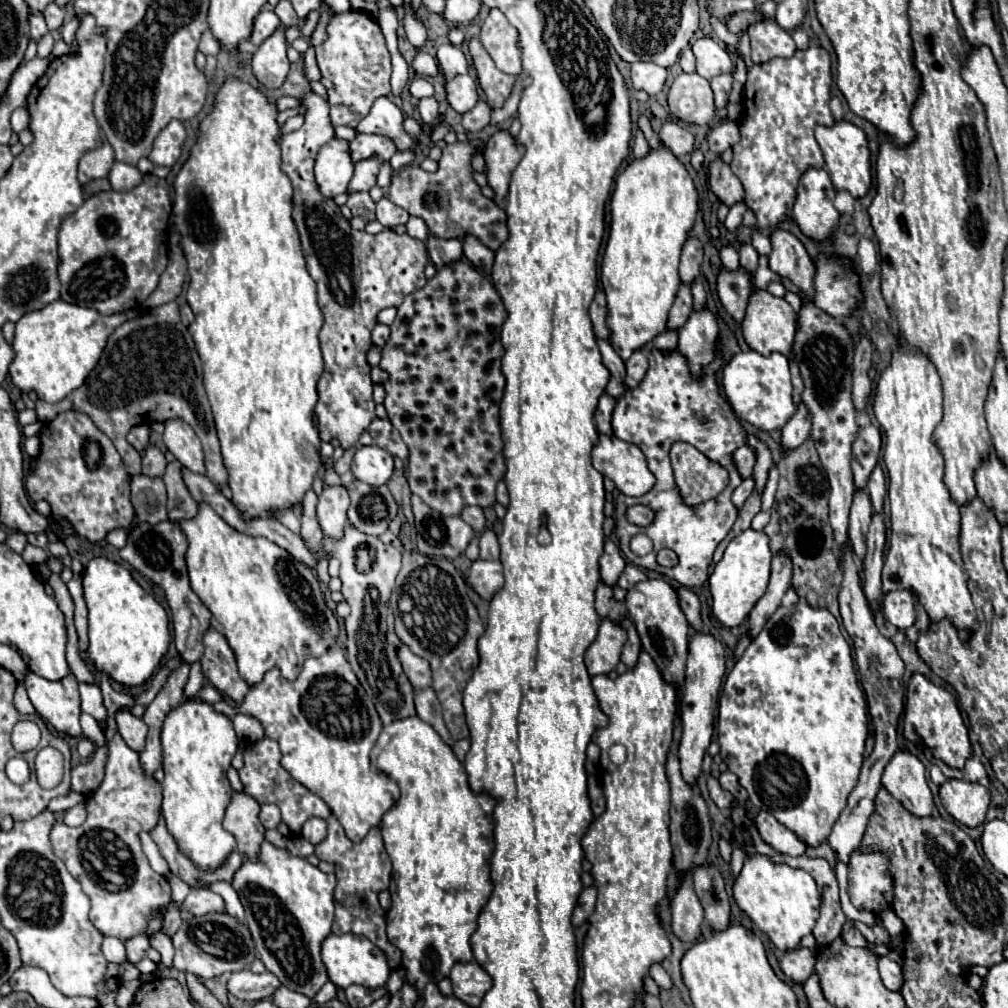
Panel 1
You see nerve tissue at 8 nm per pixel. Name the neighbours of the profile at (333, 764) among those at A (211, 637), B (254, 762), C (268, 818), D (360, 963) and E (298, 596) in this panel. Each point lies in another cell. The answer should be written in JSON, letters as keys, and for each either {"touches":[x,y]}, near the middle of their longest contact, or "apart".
{"A":{"touches":[245,697]},"B":{"touches":[295,778]},"C":"apart","D":"apart","E":{"touches":[299,669]}}

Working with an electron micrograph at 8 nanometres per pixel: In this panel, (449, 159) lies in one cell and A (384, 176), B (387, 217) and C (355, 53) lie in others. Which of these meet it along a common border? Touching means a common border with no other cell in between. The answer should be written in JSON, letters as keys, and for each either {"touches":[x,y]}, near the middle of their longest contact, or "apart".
{"A":{"touches":[390,181]},"B":{"touches":[397,205]},"C":"apart"}

